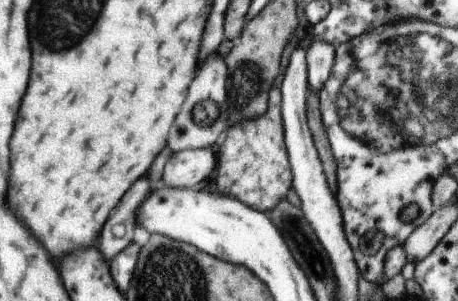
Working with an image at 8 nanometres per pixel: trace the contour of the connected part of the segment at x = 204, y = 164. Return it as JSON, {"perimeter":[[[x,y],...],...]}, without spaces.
{"perimeter":[[[198,148],[170,155],[163,169],[162,185],[193,188],[205,184],[216,167],[216,157],[212,151],[212,148]]]}

